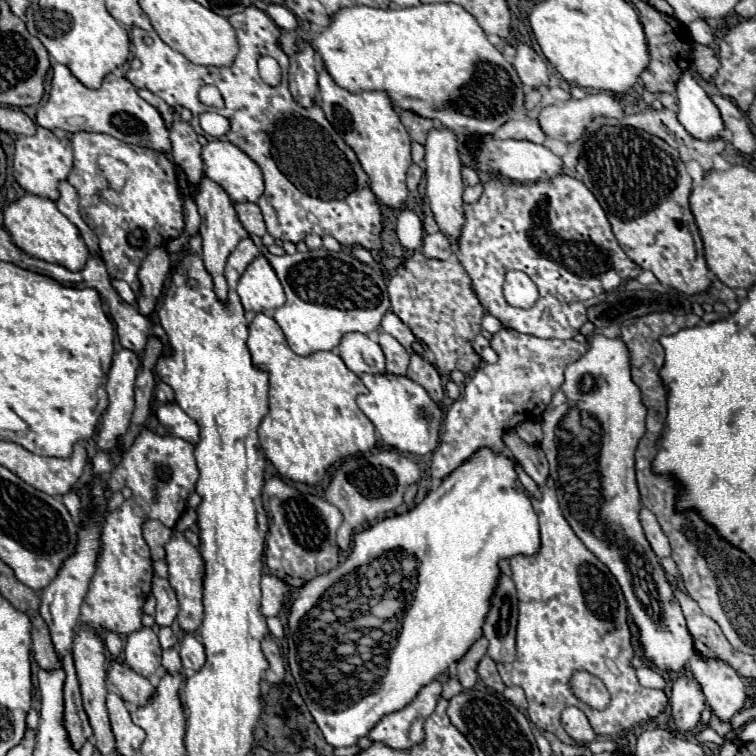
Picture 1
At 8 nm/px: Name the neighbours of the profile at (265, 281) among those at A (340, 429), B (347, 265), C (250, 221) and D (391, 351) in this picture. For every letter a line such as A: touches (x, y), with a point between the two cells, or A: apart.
A: touches (261, 313)
B: touches (279, 283)
C: apart
D: apart

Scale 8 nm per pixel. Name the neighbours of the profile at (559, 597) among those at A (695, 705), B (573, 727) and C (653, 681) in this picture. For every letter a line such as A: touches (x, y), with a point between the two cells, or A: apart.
A: touches (668, 701)
B: touches (585, 717)
C: touches (646, 686)

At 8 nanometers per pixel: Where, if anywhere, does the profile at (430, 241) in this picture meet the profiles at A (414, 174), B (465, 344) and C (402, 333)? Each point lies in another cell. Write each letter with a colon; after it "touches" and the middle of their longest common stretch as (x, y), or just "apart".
A: apart
B: touches (434, 258)
C: apart

